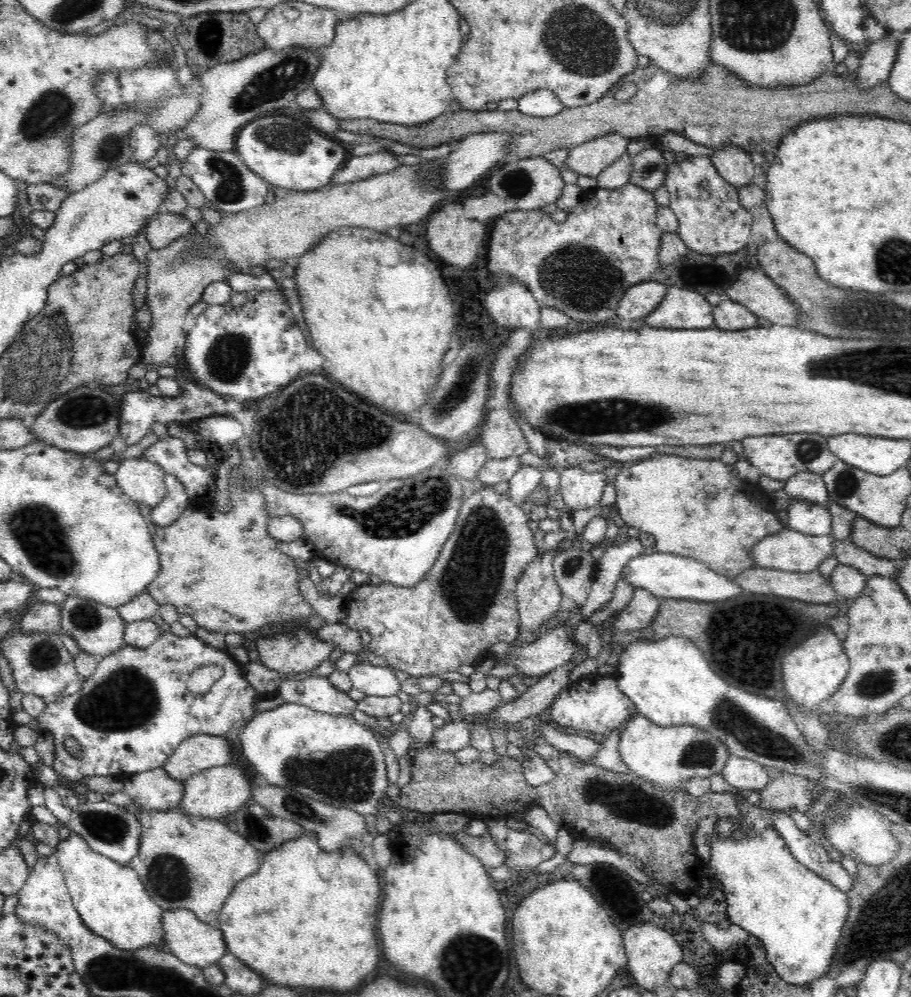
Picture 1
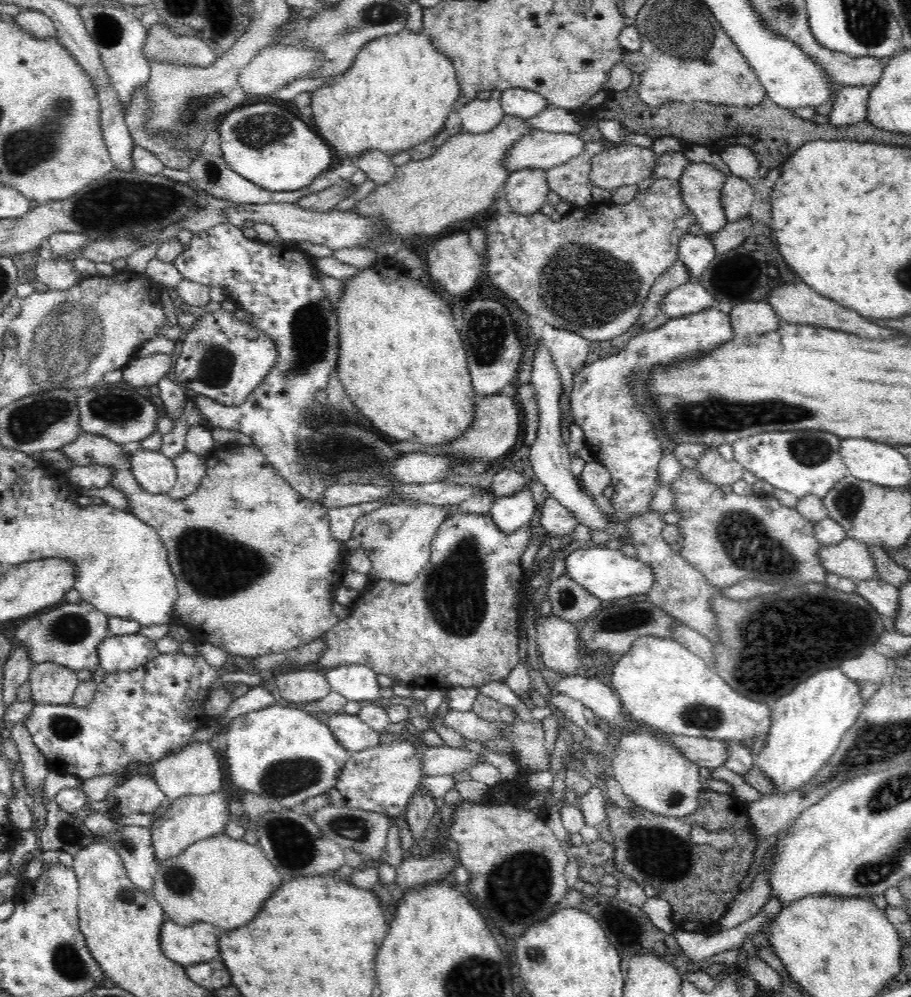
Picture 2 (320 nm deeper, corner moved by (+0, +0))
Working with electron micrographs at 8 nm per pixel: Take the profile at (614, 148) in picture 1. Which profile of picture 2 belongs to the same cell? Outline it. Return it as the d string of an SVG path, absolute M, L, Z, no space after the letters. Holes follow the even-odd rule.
M616 144L592 158L590 180L610 193L622 186L640 184L654 178L657 158L653 147Z

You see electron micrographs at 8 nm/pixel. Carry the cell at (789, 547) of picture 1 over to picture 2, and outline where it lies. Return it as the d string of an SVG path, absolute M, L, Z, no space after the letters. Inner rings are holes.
M848 537L836 546L821 545L818 559L829 573L839 574L855 583L878 578L868 546Z

